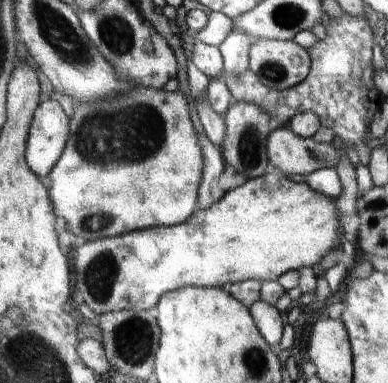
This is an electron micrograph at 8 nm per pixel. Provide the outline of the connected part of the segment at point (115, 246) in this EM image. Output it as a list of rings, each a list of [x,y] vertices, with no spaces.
[[[285,174],[261,175],[247,179],[245,184],[225,192],[209,209],[197,209],[189,220],[173,226],[147,228],[125,236],[105,237],[87,241],[75,248],[75,287],[83,302],[103,315],[133,309],[155,310],[163,292],[183,287],[220,287],[247,279],[277,281],[289,271],[317,268],[341,244],[341,222],[337,216],[337,200],[315,192],[307,183],[293,182]]]

